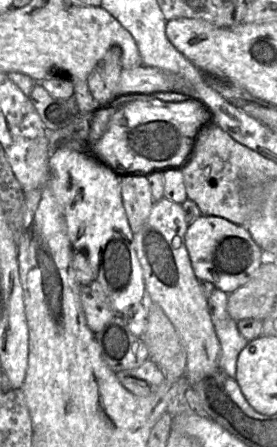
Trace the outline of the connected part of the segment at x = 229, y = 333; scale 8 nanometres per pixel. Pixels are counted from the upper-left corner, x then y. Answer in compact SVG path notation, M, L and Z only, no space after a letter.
M231 318L212 319L220 344L219 368L230 377L236 376L236 363L242 349L249 342L239 332L237 322Z

